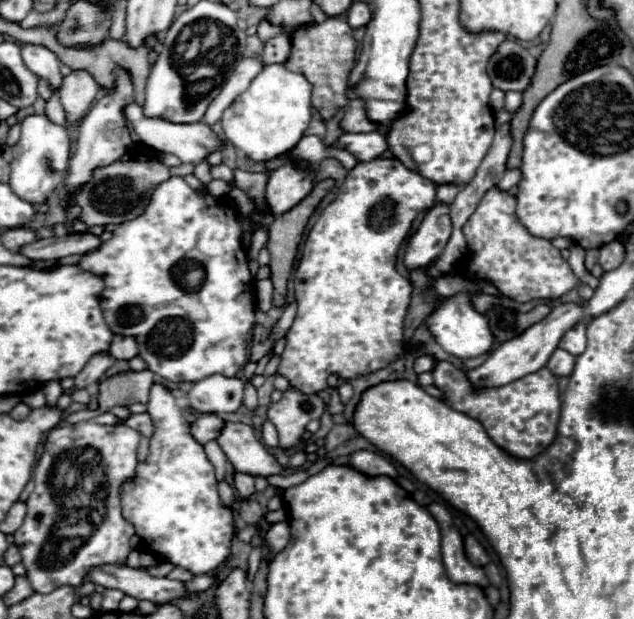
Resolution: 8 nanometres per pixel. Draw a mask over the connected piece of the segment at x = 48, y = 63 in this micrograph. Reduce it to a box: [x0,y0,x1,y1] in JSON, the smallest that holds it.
[21,45,63,89]

